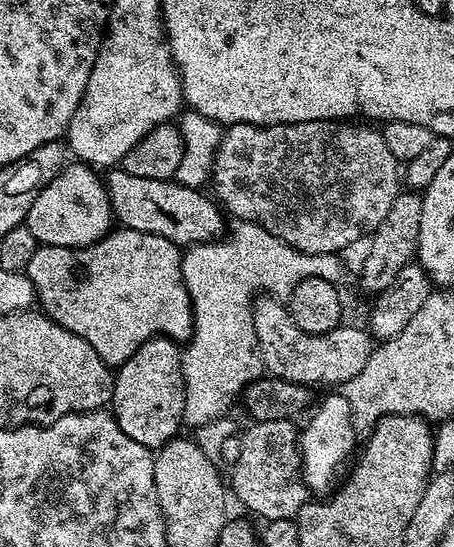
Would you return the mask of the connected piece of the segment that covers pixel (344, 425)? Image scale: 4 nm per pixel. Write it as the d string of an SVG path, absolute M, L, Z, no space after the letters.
M341 392L328 394L331 395L322 400L307 426L302 427L299 438L300 470L303 482L308 491L315 496L327 496L336 489L339 470L354 446L355 449L357 446L352 422L351 401L345 398Z

